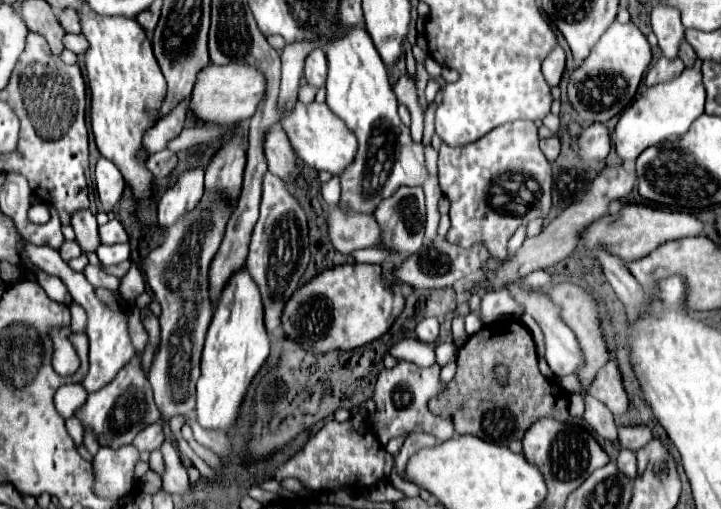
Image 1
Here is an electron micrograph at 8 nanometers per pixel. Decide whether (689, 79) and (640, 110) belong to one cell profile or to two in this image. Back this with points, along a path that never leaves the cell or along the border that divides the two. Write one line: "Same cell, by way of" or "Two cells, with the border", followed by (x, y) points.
Same cell, by way of (668, 101)

